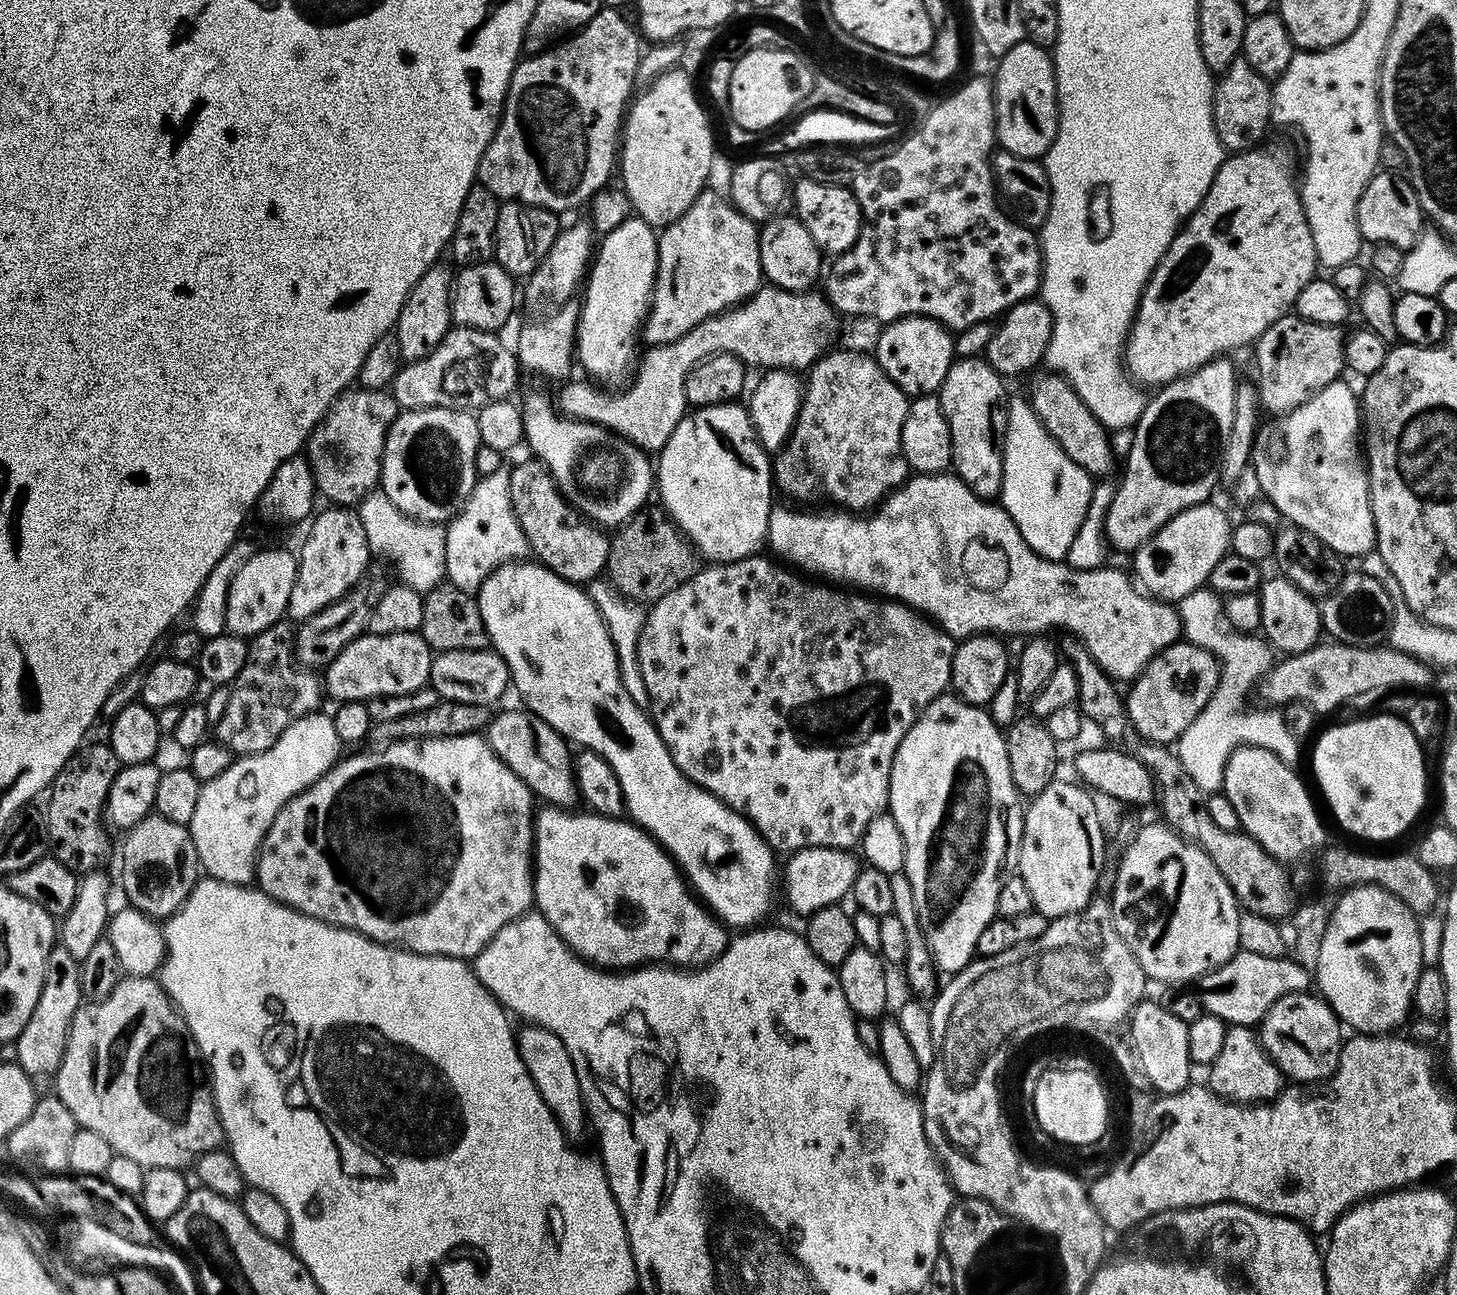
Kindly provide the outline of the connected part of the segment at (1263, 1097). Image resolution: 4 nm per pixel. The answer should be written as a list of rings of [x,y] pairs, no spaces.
[[[1233,1023],[1226,1034],[1226,1043],[1222,1046],[1222,1051],[1218,1058],[1207,1069],[1207,1087],[1213,1092],[1217,1092],[1223,1100],[1233,1100],[1236,1104],[1267,1104],[1276,1099],[1286,1087],[1286,1077],[1284,1072],[1270,1058],[1270,1054],[1262,1046],[1260,1037],[1255,1027],[1247,1028],[1244,1024]]]

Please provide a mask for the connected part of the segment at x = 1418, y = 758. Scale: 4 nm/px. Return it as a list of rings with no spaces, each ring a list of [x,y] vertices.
[[[1368,716],[1365,720],[1336,724],[1322,732],[1315,737],[1312,772],[1337,822],[1364,840],[1392,840],[1402,835],[1419,818],[1428,796],[1428,772],[1424,769],[1424,752],[1420,749],[1423,747],[1411,723],[1404,721],[1403,724],[1396,716]]]

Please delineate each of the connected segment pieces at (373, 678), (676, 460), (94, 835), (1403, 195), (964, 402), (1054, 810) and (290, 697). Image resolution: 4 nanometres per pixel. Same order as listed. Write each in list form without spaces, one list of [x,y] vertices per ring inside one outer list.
[[[366,632],[327,665],[324,686],[336,702],[367,702],[380,696],[410,695],[427,687],[434,653],[419,632]]]
[[[743,403],[715,404],[684,415],[678,426],[674,426],[670,442],[666,442],[666,446],[658,453],[654,484],[665,505],[684,504],[678,515],[678,527],[705,561],[729,564],[757,555],[765,547],[768,519],[774,507],[774,460],[760,445],[750,414]]]
[[[111,743],[90,744],[81,747],[79,752],[72,755],[70,762],[66,762],[64,771],[54,781],[52,801],[46,807],[51,851],[55,859],[77,874],[103,869],[112,852],[112,840],[108,837],[109,829],[106,827],[106,805],[110,786],[114,786],[114,778],[122,767]]]
[[[1384,170],[1377,171],[1370,178],[1366,190],[1362,190],[1362,198],[1358,198],[1358,230],[1361,241],[1369,245],[1389,244],[1402,249],[1410,249],[1416,244],[1420,233],[1425,231],[1426,217],[1418,202],[1418,194],[1414,194],[1411,184],[1403,175],[1391,176]]]
[[[983,355],[956,358],[938,395],[942,414],[950,426],[954,475],[983,500],[999,497],[1004,481],[1004,435],[1008,429],[1009,405],[1004,404],[1005,377]]]
[[[1055,779],[1046,790],[1039,792],[1024,813],[1024,837],[1018,853],[1018,874],[1026,882],[1033,909],[1053,920],[1087,908],[1095,897],[1096,883],[1104,868],[1104,841],[1106,835],[1102,826],[1093,819],[1092,796],[1087,787]]]
[[[281,620],[264,629],[249,643],[246,666],[232,682],[224,716],[214,726],[215,739],[238,756],[258,754],[272,748],[277,737],[294,720],[308,716],[321,707],[319,704],[322,696],[324,698],[324,688],[321,679],[317,679],[311,672],[311,669],[298,663],[295,655],[295,627],[289,621]]]

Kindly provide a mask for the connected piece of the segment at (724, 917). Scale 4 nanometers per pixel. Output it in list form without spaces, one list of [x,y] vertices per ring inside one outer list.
[[[513,562],[494,569],[475,593],[491,647],[507,664],[511,687],[520,691],[523,707],[541,716],[565,740],[581,744],[581,749],[596,752],[610,762],[620,779],[631,823],[639,824],[676,861],[692,891],[721,924],[732,930],[748,930],[767,921],[764,919],[772,908],[772,883],[778,880],[777,853],[745,816],[739,816],[678,770],[649,713],[640,709],[643,707],[632,699],[620,680],[620,663],[612,635],[591,595],[581,585],[563,580],[543,564],[528,563]]]

